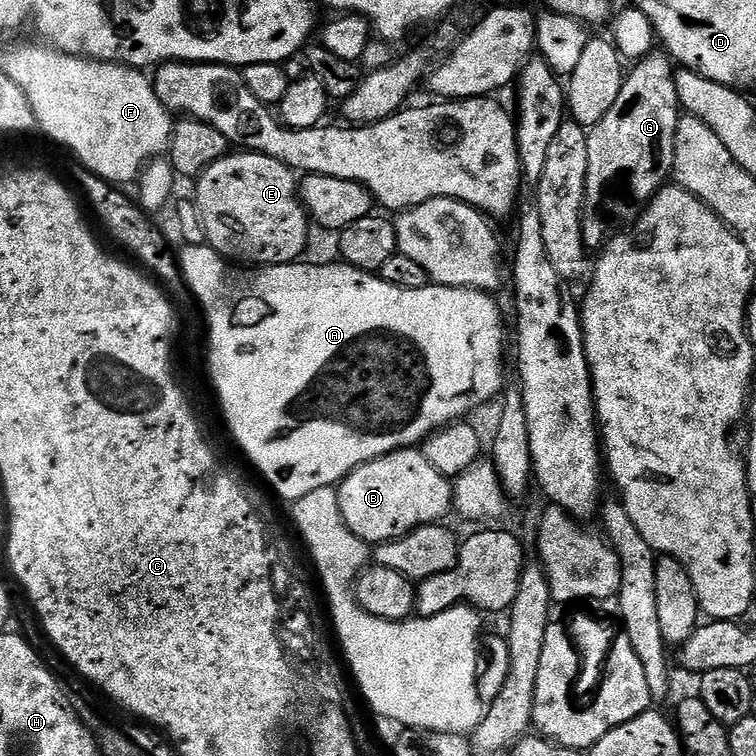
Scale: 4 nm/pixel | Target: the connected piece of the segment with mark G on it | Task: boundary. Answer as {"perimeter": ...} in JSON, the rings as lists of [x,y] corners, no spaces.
{"perimeter":[[[653,50],[643,59],[635,61],[636,68],[627,73],[624,84],[614,98],[609,112],[591,125],[587,133],[589,142],[589,169],[586,172],[584,209],[581,218],[581,234],[585,245],[596,250],[608,243],[613,234],[633,223],[644,211],[649,200],[665,187],[672,175],[676,131],[680,125],[682,109],[675,93],[674,64],[663,51]]]}

